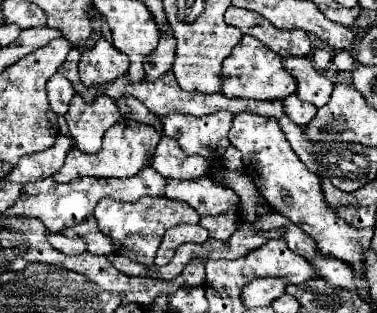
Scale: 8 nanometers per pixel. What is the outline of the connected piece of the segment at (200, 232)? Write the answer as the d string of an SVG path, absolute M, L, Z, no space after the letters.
M199 223L195 225L175 225L168 229L161 241L161 247L155 257L155 265L167 265L175 253L175 249L184 243L203 243L207 239L207 229Z

